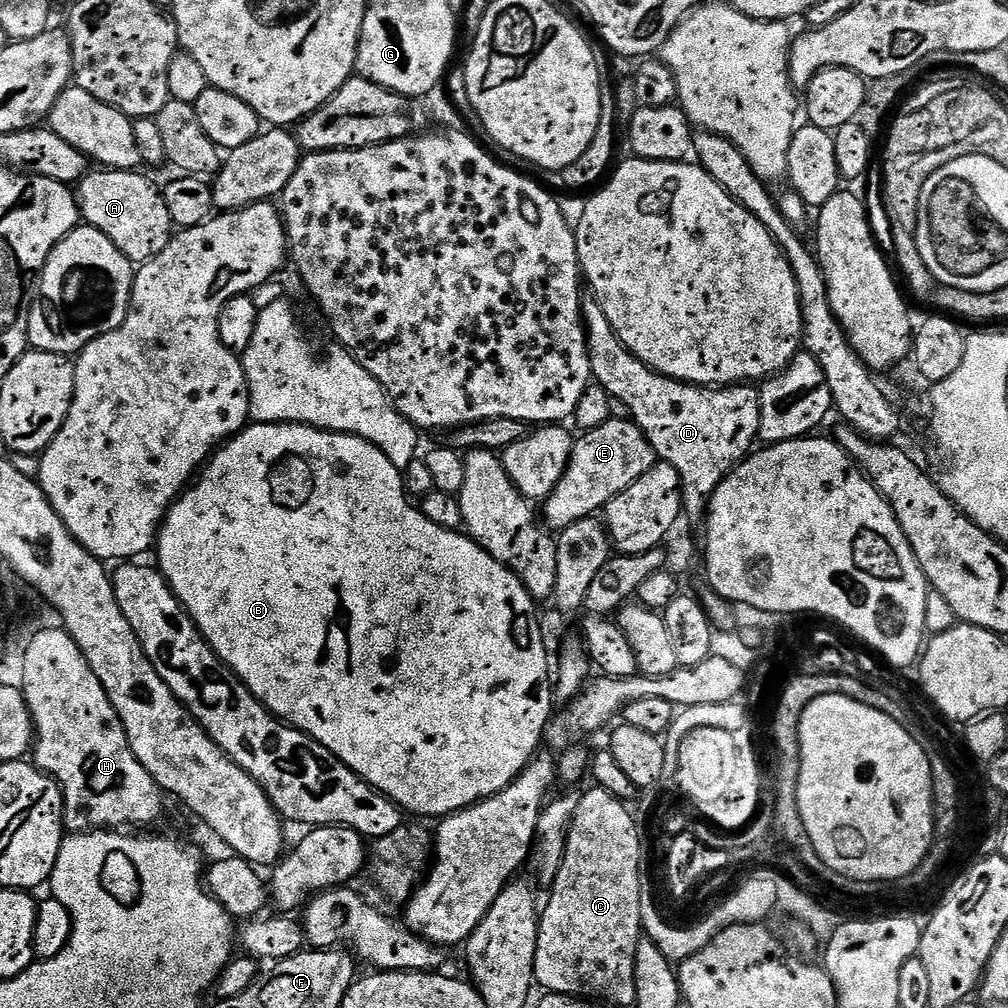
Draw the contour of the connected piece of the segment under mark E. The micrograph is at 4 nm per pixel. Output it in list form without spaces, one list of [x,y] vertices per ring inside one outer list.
[[[610,419],[602,426],[583,433],[573,443],[568,469],[562,474],[558,486],[554,486],[547,500],[543,501],[543,523],[549,529],[563,530],[574,522],[595,517],[599,508],[601,511],[619,492],[642,478],[642,474],[646,474],[656,463],[656,451],[631,419]]]

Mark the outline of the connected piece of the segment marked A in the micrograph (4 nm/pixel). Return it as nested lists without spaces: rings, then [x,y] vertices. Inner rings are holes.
[[[96,170],[89,171],[78,184],[78,203],[83,223],[89,228],[102,230],[122,254],[133,262],[152,260],[172,240],[174,225],[170,218],[170,210],[166,210],[166,202],[159,187],[155,188],[150,181],[136,170]]]

